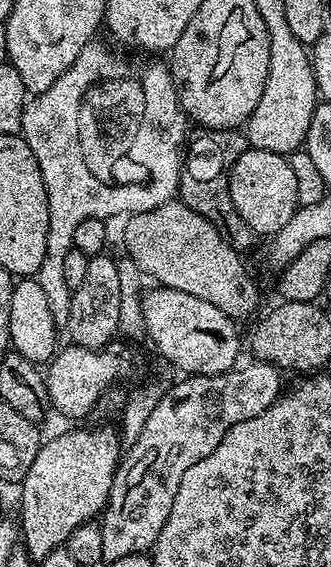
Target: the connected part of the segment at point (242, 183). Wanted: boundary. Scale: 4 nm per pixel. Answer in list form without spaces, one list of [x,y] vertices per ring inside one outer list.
[[[248,148],[233,164],[229,173],[229,196],[233,196],[233,208],[237,208],[237,216],[249,224],[256,236],[275,235],[281,228],[285,228],[285,223],[300,207],[293,168],[282,154]]]

